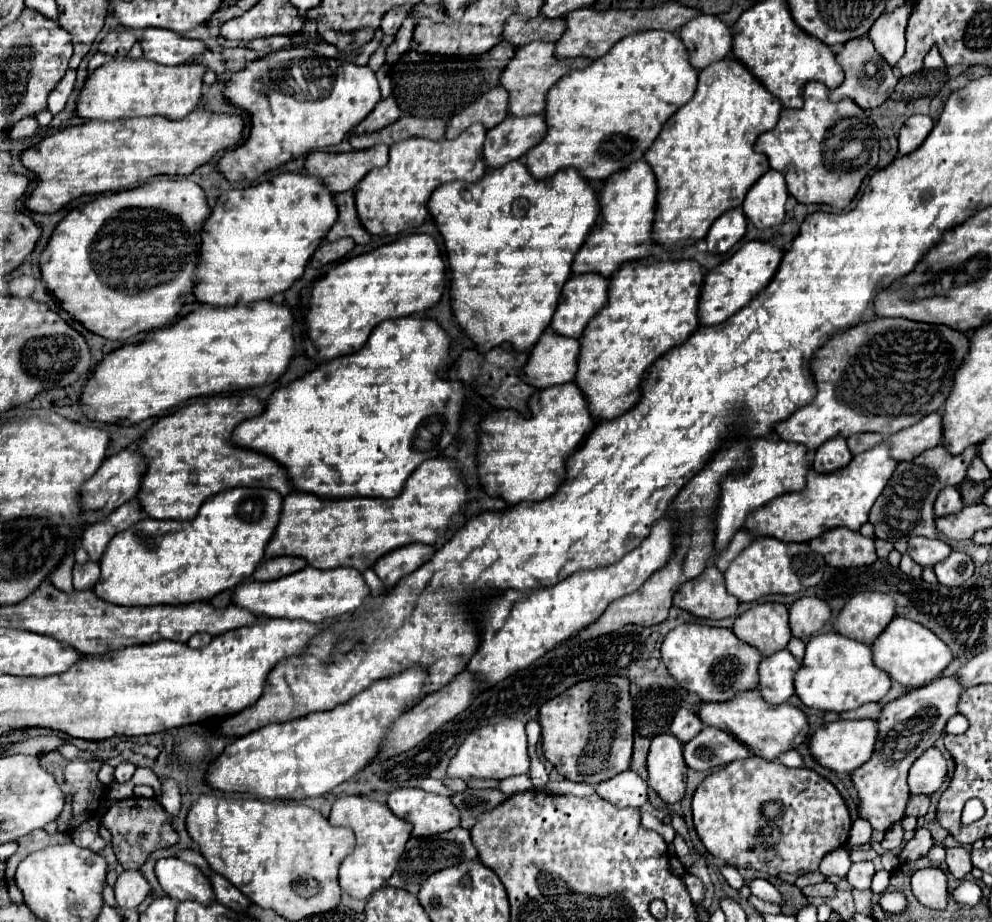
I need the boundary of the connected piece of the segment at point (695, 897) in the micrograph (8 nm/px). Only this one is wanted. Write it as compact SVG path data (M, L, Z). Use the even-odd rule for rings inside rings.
M683 874L683 882L685 882L685 886L687 886L689 894L691 894L691 900L695 904L703 904L703 900L705 900L705 886L703 886L701 878L693 876L693 874Z

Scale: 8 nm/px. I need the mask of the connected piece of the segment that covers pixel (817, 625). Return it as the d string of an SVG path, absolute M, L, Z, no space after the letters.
M803 596L789 608L791 634L795 638L807 642L813 634L817 634L823 628L823 624L829 620L829 616L831 616L831 610L829 610L827 602L823 602L819 598Z

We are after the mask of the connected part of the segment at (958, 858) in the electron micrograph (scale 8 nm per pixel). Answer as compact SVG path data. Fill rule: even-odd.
M965 846L947 848L947 866L955 878L963 878L971 872L971 852Z

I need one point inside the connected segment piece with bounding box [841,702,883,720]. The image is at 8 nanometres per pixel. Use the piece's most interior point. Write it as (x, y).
(872, 709)

